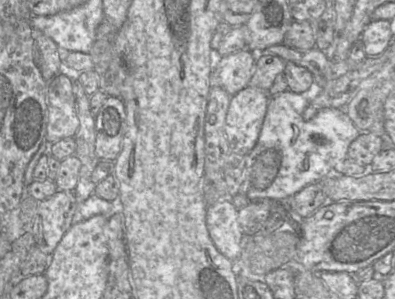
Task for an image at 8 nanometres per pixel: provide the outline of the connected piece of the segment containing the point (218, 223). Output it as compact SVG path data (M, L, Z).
M230 198L207 206L206 210L206 226L214 246L234 263L240 257L244 243L238 211Z

